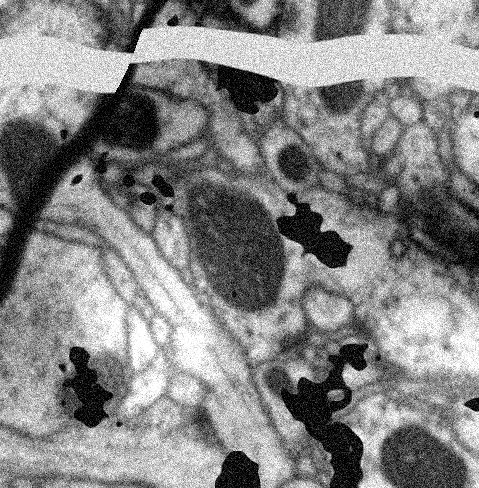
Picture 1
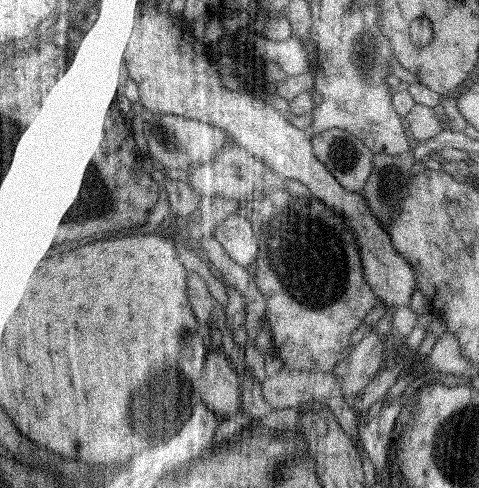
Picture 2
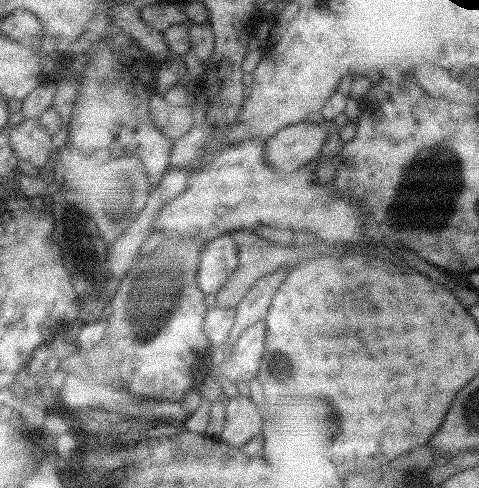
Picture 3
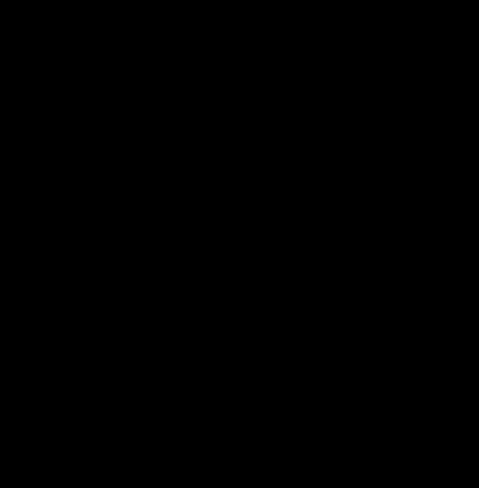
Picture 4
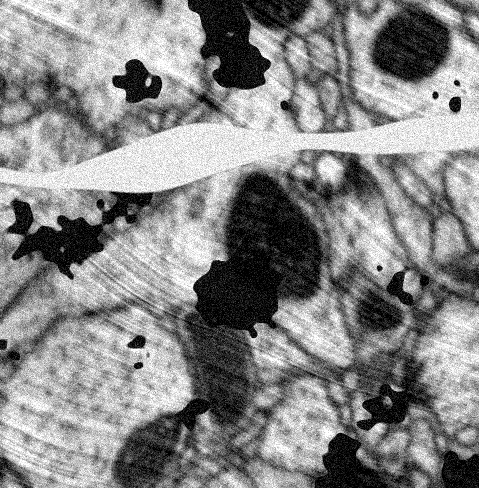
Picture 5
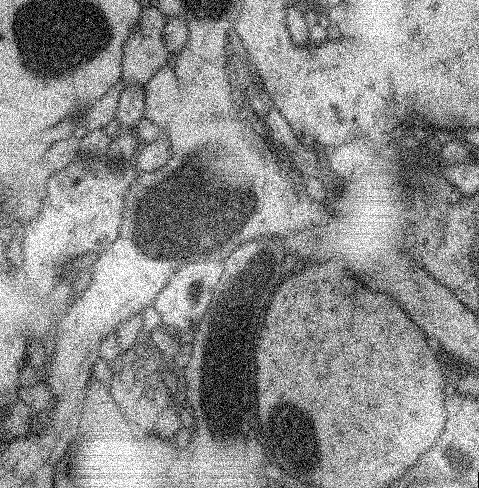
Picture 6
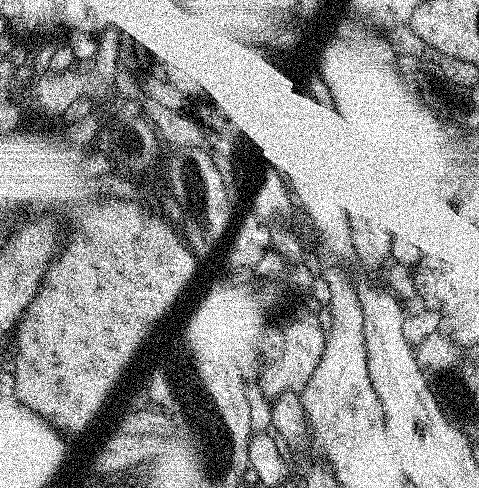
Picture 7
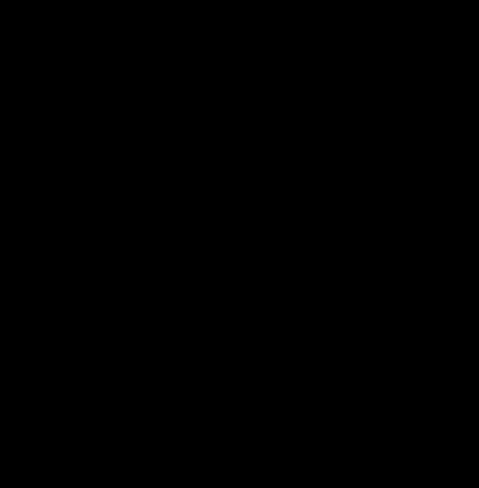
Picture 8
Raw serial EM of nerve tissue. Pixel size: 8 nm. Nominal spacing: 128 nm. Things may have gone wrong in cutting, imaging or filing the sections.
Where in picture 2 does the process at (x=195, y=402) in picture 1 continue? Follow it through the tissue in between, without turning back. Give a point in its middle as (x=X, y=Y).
(x=286, y=388)

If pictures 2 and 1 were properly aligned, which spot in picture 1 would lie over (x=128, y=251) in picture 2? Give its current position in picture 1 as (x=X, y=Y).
(x=60, y=238)

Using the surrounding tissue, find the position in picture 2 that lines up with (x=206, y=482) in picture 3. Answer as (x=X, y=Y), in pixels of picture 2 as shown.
(x=266, y=460)

